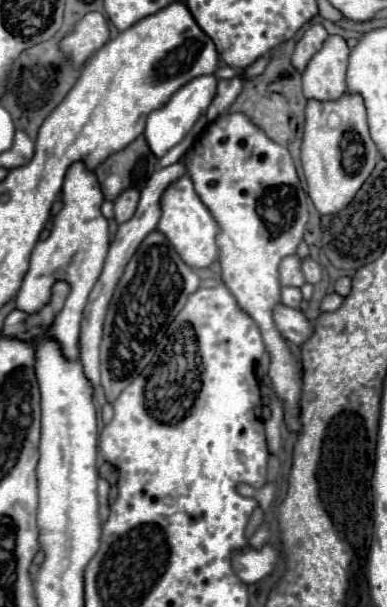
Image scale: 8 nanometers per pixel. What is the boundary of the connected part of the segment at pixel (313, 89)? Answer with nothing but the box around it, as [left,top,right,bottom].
[302,35,350,101]

